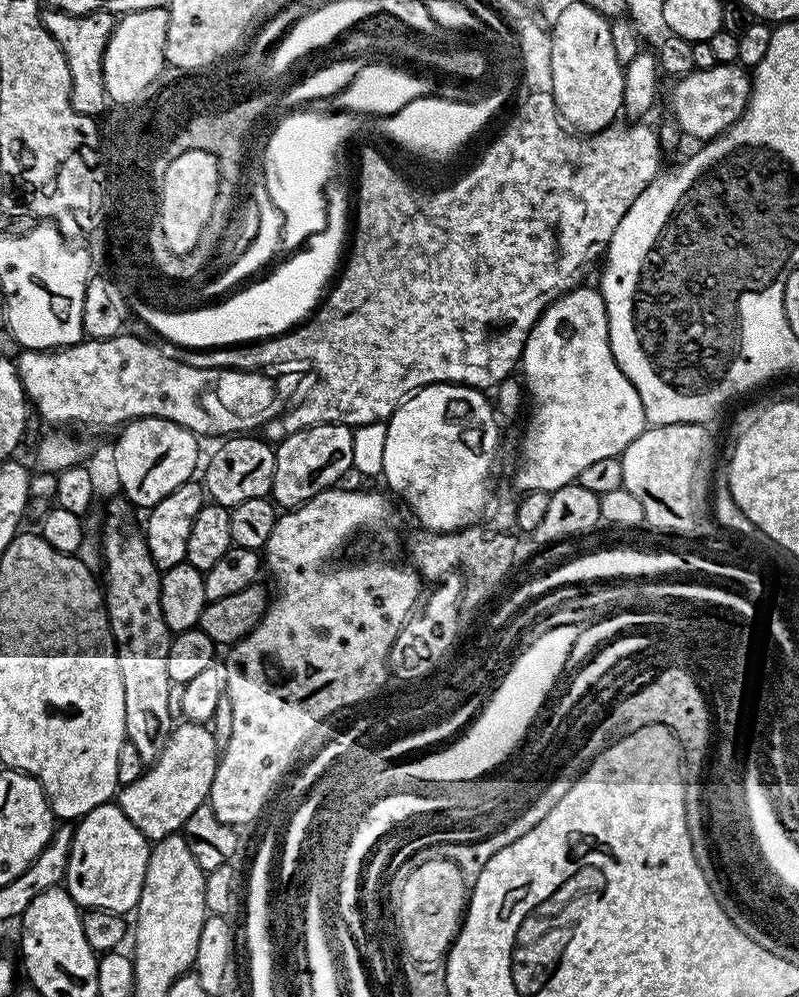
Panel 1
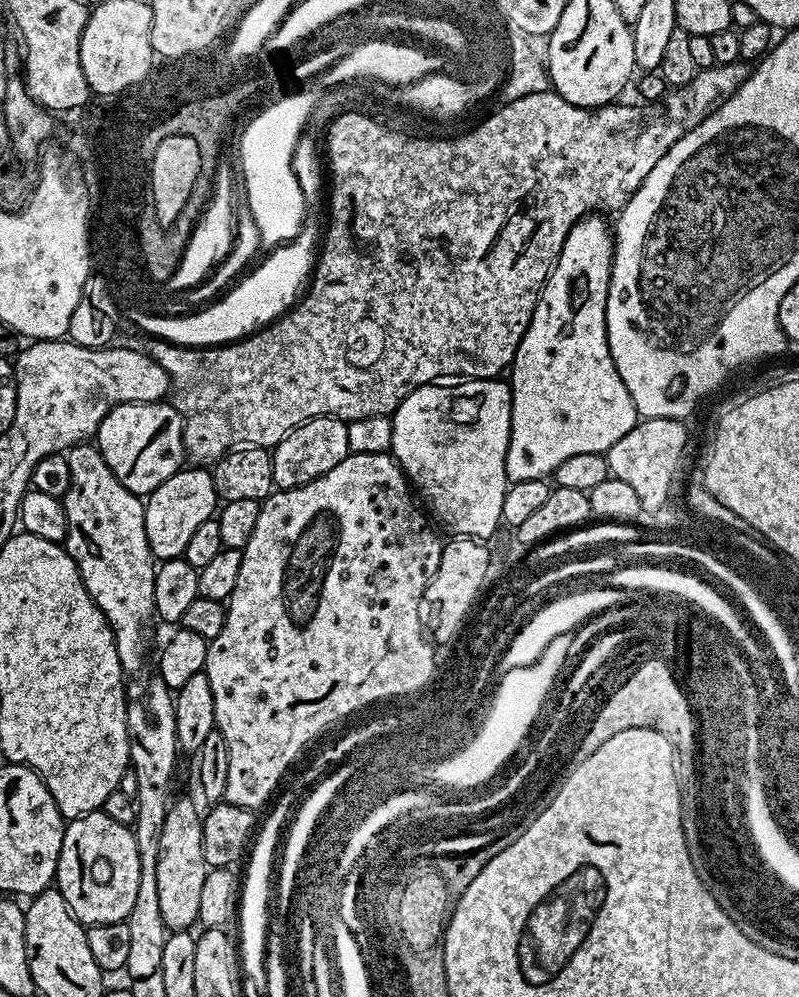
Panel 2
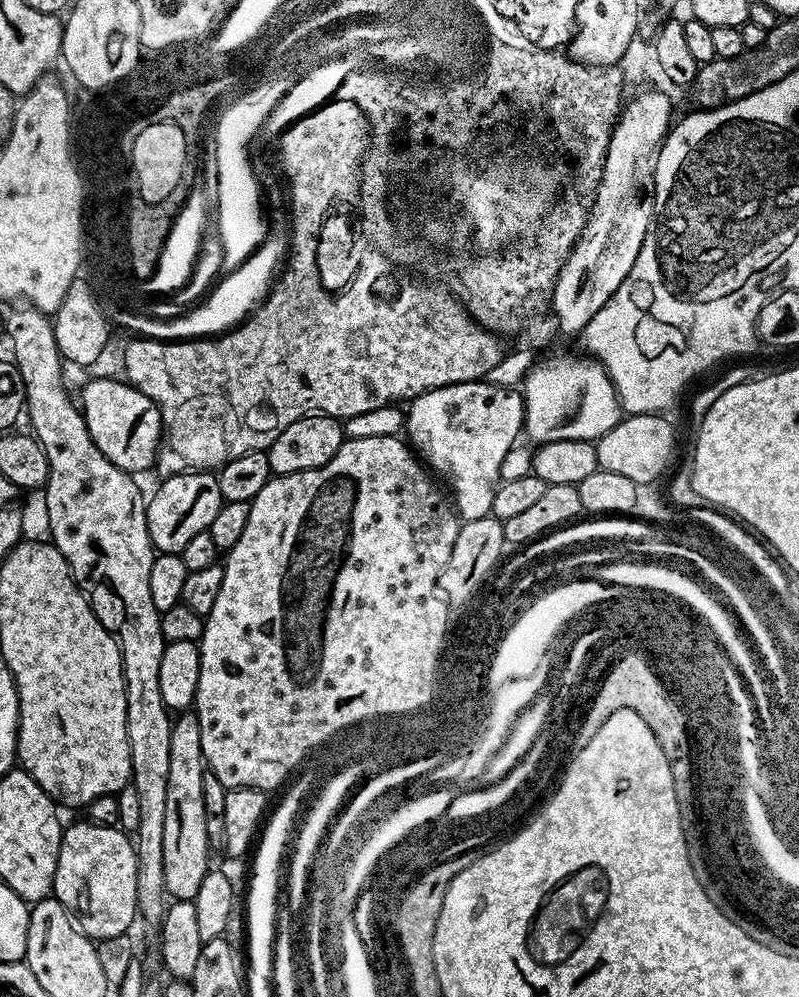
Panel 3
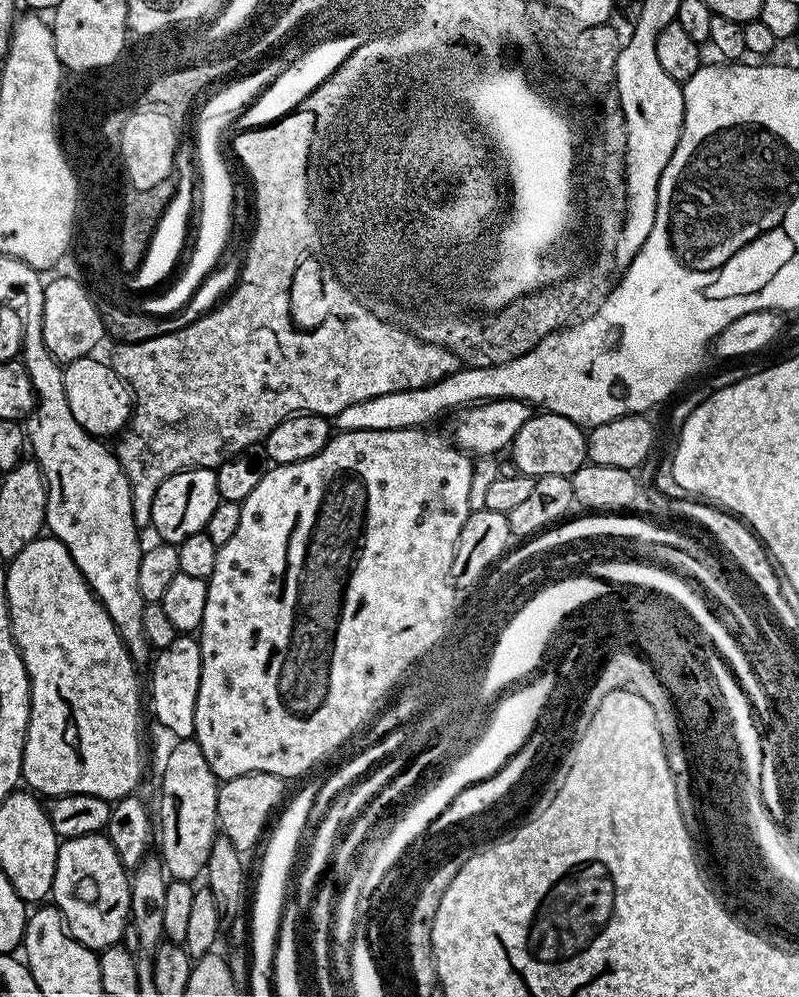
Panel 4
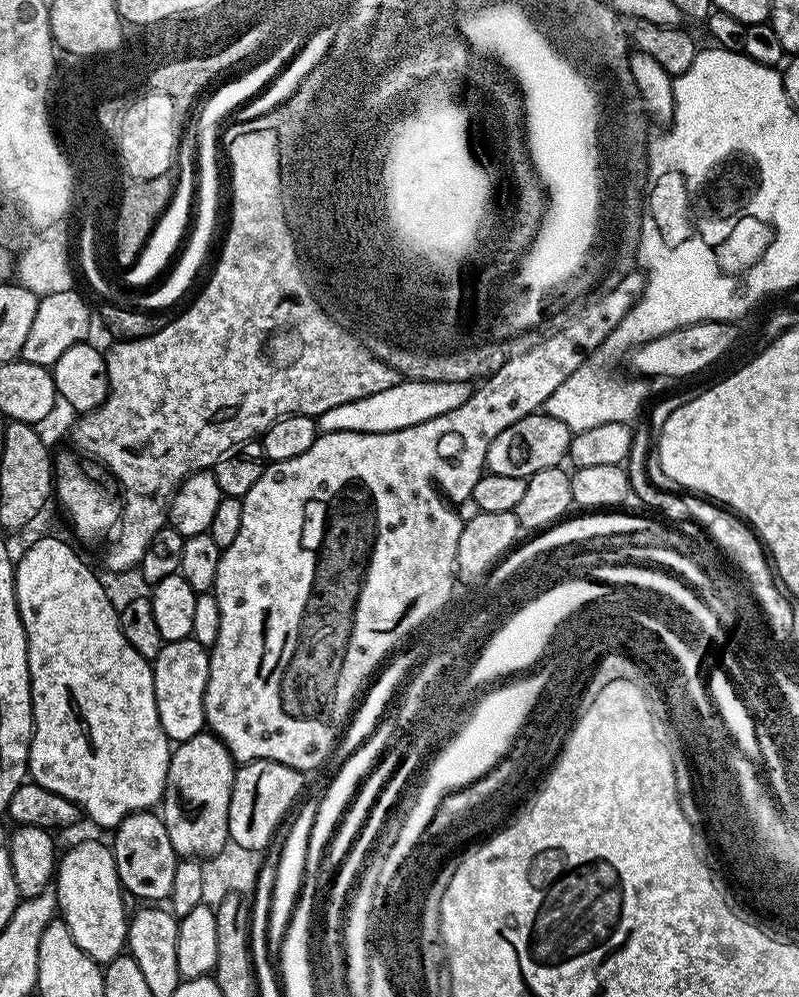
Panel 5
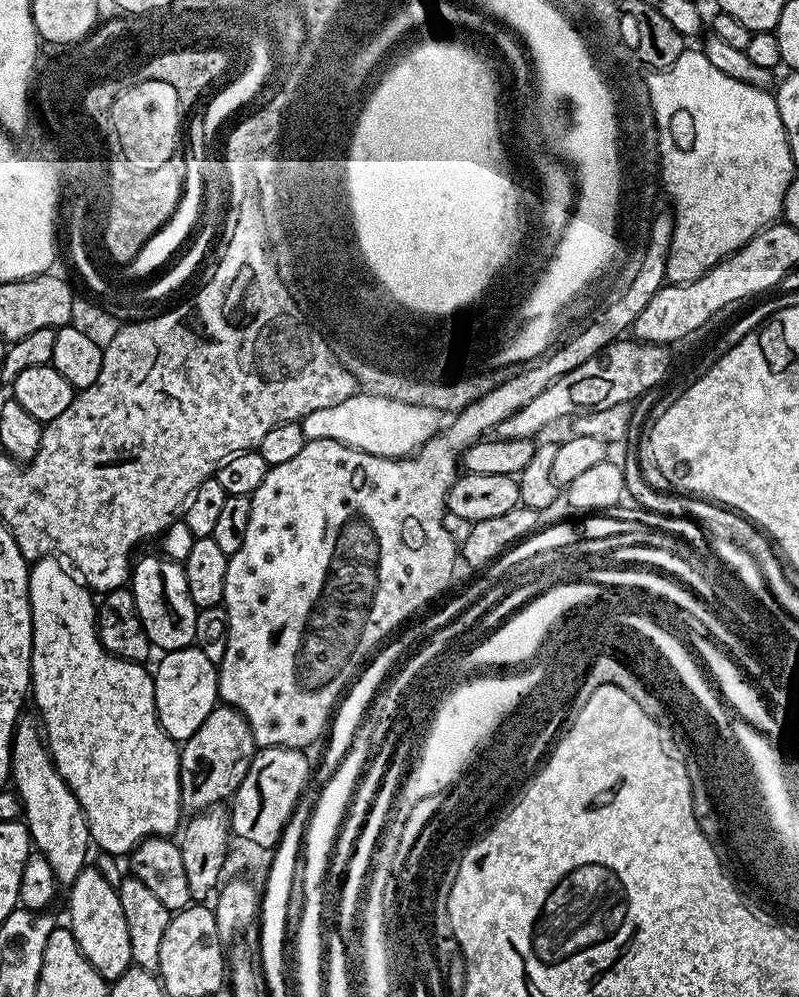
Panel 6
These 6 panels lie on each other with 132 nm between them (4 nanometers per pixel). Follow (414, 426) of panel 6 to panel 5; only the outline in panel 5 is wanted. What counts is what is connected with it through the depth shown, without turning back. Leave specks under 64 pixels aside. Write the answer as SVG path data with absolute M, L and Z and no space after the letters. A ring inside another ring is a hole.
M401 379L386 390L378 390L378 394L370 394L342 406L334 406L334 410L326 410L318 418L318 428L321 433L402 430L418 426L418 422L430 422L430 418L438 418L438 414L450 414L450 410L458 410L458 406L462 406L462 402L466 402L473 391L473 385L469 382Z

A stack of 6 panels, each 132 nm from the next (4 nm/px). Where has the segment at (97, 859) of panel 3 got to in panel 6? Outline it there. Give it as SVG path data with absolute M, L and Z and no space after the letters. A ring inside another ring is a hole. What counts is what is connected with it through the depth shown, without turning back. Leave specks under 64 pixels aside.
M85 866L67 889L70 927L82 954L98 970L102 979L114 981L133 967L130 954L130 934L126 934L126 918L122 914L122 902L115 883L111 884L98 869Z

